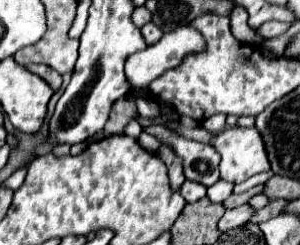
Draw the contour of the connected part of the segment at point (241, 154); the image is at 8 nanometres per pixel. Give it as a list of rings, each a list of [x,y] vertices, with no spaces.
[[[203,127],[201,129],[175,129],[177,135],[185,137],[185,139],[195,139],[201,143],[209,143],[217,149],[217,153],[221,155],[221,179],[237,185],[243,183],[245,179],[249,179],[251,175],[269,171],[269,161],[267,161],[267,153],[265,153],[265,145],[261,135],[257,133],[255,127],[243,129],[243,127],[227,127],[223,133],[219,135],[211,135],[207,133]]]

